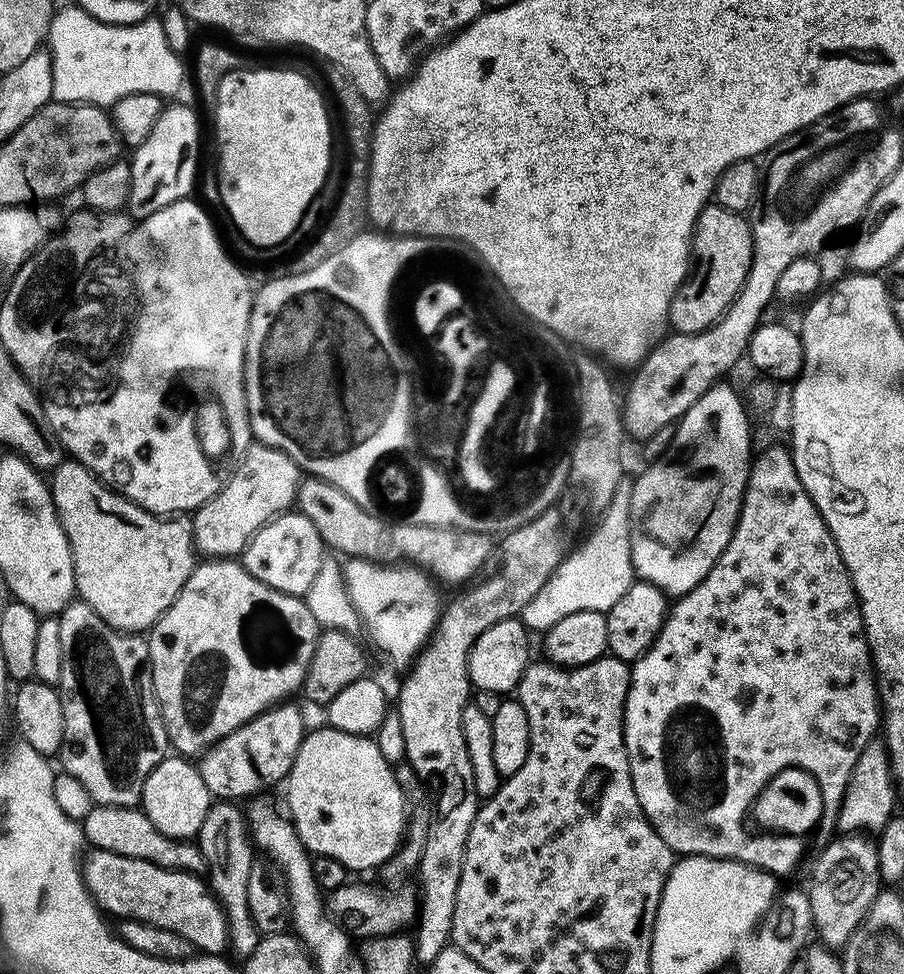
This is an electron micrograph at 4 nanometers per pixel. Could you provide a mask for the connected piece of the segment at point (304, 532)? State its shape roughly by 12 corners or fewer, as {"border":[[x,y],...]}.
{"border":[[281,512],[242,563],[282,594],[306,596],[325,559],[318,526]]}

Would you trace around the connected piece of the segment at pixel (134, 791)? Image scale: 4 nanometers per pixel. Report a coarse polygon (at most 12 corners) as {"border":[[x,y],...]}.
{"border":[[69,604],[59,767],[135,808],[170,752],[147,639]]}

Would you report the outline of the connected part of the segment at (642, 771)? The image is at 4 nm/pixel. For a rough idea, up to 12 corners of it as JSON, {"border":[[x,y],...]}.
{"border":[[791,451],[635,660],[624,745],[681,857],[777,878],[835,825],[882,705]]}

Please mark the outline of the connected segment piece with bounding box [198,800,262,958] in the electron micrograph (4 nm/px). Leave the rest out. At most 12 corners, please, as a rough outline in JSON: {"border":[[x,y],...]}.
{"border":[[212,802],[198,843],[206,880],[228,920],[231,951],[247,958],[262,933],[250,914],[250,821]]}

